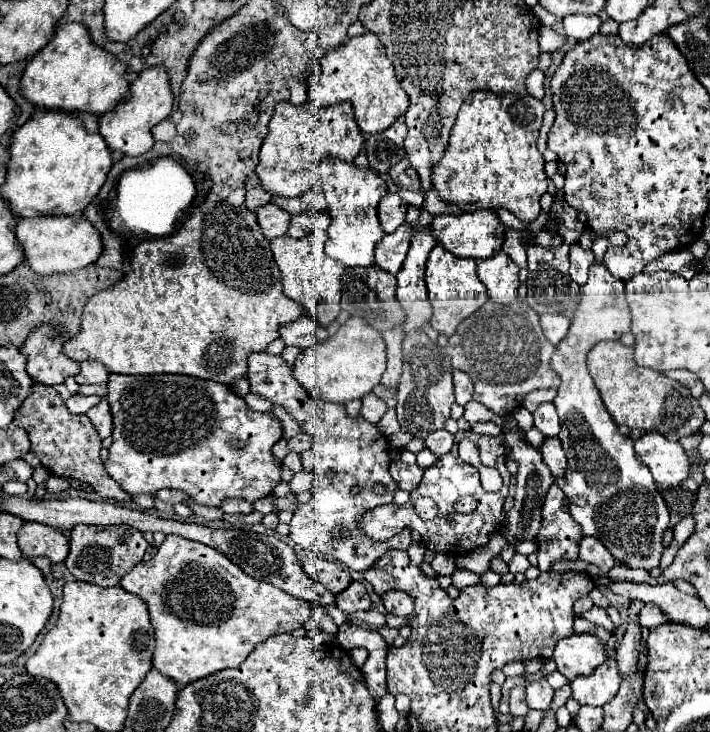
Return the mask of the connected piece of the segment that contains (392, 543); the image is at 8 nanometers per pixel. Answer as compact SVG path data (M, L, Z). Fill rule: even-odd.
M285 366L285 372L289 372L289 380L269 380L269 396L263 396L263 398L267 398L269 402L273 402L275 406L281 406L281 408L285 408L301 426L303 426L302 432L308 434L312 438L312 452L317 451L317 456L315 457L315 463L313 468L313 486L311 486L311 500L307 502L307 504L299 504L297 506L297 510L295 510L295 514L293 514L293 520L291 520L291 538L293 538L293 542L295 544L299 544L303 550L309 550L309 552L313 552L313 554L317 554L319 558L327 558L327 560L333 560L333 562L341 562L341 564L345 564L349 570L355 570L355 572L365 572L381 554L385 554L387 550L407 550L409 546L411 546L411 532L409 530L403 530L403 532L399 532L399 534L395 534L393 538L389 538L389 540L383 540L383 542L375 542L375 540L371 540L371 538L367 538L365 536L365 532L361 532L361 528L357 528L357 520L361 520L361 516L367 512L367 510L373 510L373 508L377 508L379 504L389 504L391 500L393 500L393 494L395 494L395 490L397 490L397 484L393 482L393 478L389 476L389 464L391 464L391 460L389 460L389 442L387 442L387 438L379 432L379 428L377 426L373 426L373 424L369 424L365 418L361 418L361 416L355 416L355 418L351 418L347 412L345 412L345 406L343 404L333 404L333 402L323 402L323 400L313 400L307 392L305 392L305 388L293 378L293 370L291 370L291 366ZM353 484L361 484L361 492L359 494L353 494L351 492L351 486ZM373 484L383 484L385 486L385 494L377 494L377 492L373 492Z

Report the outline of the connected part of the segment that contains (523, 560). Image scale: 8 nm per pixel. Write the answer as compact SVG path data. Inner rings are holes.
M515 554L513 560L509 562L509 570L511 570L513 574L525 572L527 568L529 568L529 560L527 560L527 556L523 556L523 554Z

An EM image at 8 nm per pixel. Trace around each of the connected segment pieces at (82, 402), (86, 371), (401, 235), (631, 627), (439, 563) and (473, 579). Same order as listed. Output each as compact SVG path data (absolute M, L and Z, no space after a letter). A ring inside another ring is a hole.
M71 396L65 404L69 408L69 412L73 414L85 414L89 408L93 408L95 404L101 402L101 396Z
M89 360L89 362L81 362L81 378L87 384L107 384L109 372L105 372L105 366L101 362Z
M403 224L401 228L397 228L397 232L383 236L383 240L375 248L375 264L389 274L397 274L409 250L411 234L413 228L409 224Z
M627 620L627 630L623 634L623 640L617 646L617 666L623 678L637 674L639 642L641 642L641 626L633 620Z
M435 554L435 558L431 560L431 566L437 572L437 576L451 576L455 572L455 560L453 560L453 556Z
M457 570L453 576L453 586L455 588L467 588L469 584L477 584L479 582L479 574L473 574L473 572L467 572L467 570Z

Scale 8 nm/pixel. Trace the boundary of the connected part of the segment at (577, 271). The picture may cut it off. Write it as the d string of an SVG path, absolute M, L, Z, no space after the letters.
M579 243L571 245L569 274L571 274L571 278L573 278L579 286L585 284L587 272L589 272L589 268L593 266L593 260L595 260L595 254L593 254L591 250L583 250L583 248L579 246Z

